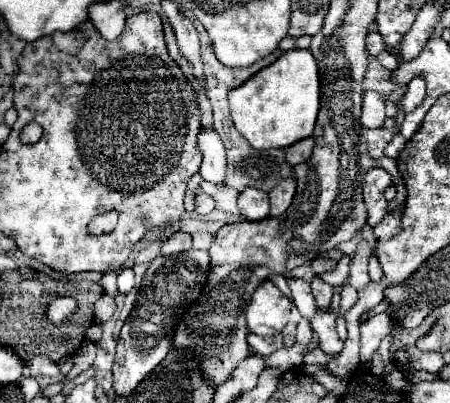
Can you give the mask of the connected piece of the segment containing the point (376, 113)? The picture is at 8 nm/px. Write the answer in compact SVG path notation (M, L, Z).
M368 91L363 96L360 123L370 129L380 129L384 119L386 119L385 101L375 91Z

